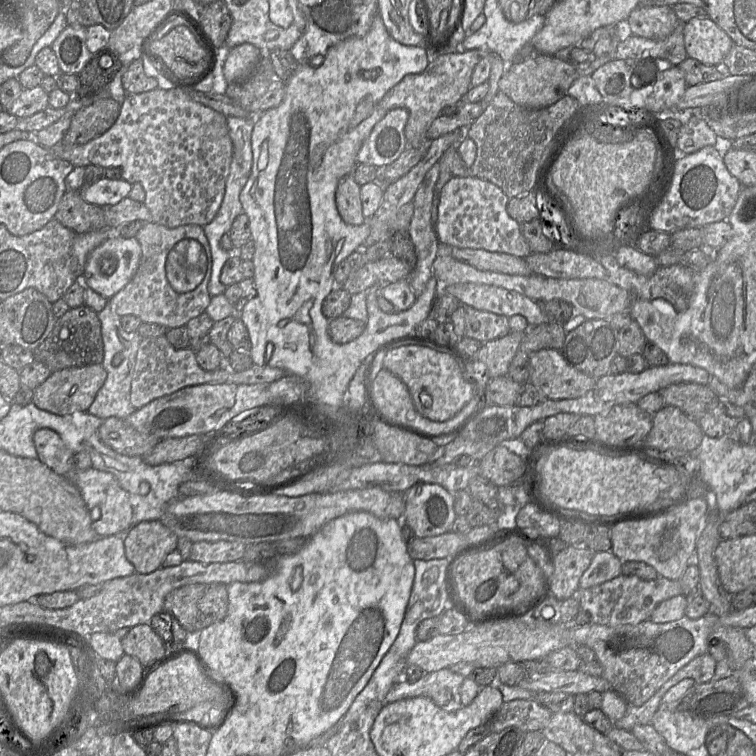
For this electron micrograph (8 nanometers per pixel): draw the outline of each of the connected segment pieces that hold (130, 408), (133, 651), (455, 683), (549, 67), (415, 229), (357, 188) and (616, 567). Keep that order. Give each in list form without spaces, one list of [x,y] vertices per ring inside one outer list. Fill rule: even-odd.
[[[107,304],[98,314],[101,322],[102,339],[104,345],[103,367],[107,371],[104,385],[98,391],[95,400],[88,409],[88,413],[103,420],[109,417],[126,419],[137,409],[130,400],[131,385],[136,362],[136,355],[142,337],[138,332],[126,332],[121,323],[120,316],[116,314],[111,306]]]
[[[150,624],[132,627],[121,640],[125,654],[137,658],[142,665],[151,668],[161,664],[173,653],[167,651],[164,641]]]
[[[450,668],[429,672],[418,681],[401,679],[389,690],[384,704],[422,696],[430,698],[443,710],[454,712],[462,707],[460,688],[464,679],[463,675],[451,671]]]
[[[613,35],[611,41],[609,54],[583,63],[571,63],[555,56],[537,55],[521,62],[508,64],[499,81],[499,91],[524,108],[541,109],[548,107],[565,96],[575,80],[582,76],[591,76],[602,65],[615,59],[615,52],[619,44],[618,36]]]
[[[436,163],[426,174],[425,179],[417,190],[413,206],[414,212],[409,226],[409,234],[414,243],[417,254],[417,266],[409,276],[409,283],[414,294],[419,297],[426,290],[429,280],[434,276],[434,261],[438,256],[439,239],[436,233],[436,222],[438,217],[438,204],[440,193],[435,193],[435,187],[439,179],[440,165]]]
[[[349,174],[339,181],[335,202],[339,215],[345,223],[361,225],[366,221],[362,212],[361,186],[355,182],[353,174]]]
[[[611,550],[593,552],[591,562],[579,580],[579,589],[597,586],[621,574],[621,561]]]

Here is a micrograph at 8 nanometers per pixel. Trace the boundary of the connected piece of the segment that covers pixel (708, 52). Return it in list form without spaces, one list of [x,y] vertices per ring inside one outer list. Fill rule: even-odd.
[[[692,18],[683,26],[684,43],[688,57],[718,66],[730,52],[733,40],[712,19]]]

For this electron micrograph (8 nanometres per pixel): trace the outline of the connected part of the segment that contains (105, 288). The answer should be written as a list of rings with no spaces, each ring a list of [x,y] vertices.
[[[135,237],[108,239],[88,256],[78,279],[107,300],[123,289],[136,273],[141,246]]]

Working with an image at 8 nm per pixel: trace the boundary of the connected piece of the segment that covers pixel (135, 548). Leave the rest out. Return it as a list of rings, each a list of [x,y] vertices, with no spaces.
[[[142,521],[123,534],[125,555],[137,573],[149,574],[162,567],[166,556],[177,548],[178,536],[162,521]]]

